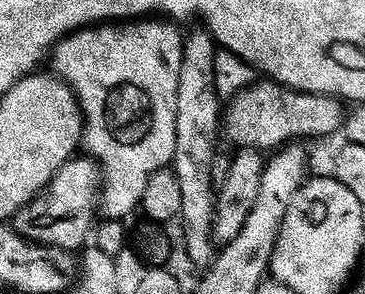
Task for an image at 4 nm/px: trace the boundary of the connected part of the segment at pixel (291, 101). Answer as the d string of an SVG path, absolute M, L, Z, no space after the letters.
M265 77L260 81L254 81L249 86L242 88L228 100L223 111L223 135L230 139L234 148L256 147L258 149L277 149L282 145L295 141L297 137L307 135L333 135L342 130L346 120L346 104L335 95L320 95L310 91L296 91L285 87L282 83L275 83Z

